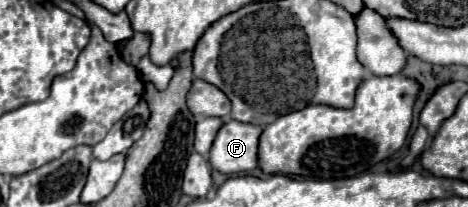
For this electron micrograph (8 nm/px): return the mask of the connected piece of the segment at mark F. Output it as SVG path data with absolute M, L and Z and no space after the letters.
M227 120L209 152L211 166L223 174L249 172L257 168L257 146L261 132L261 126Z

